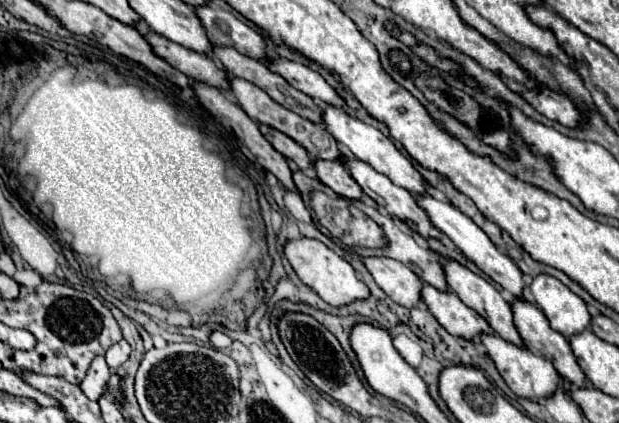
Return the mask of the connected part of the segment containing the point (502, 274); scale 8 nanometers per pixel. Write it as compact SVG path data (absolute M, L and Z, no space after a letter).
M417 196L417 202L419 202L419 206L429 214L431 222L433 222L449 240L453 240L453 242L463 250L463 254L465 254L479 270L483 270L483 272L485 272L493 282L497 282L501 288L509 290L515 298L525 300L525 288L527 288L527 284L525 284L525 280L523 280L523 276L521 276L521 270L517 268L517 264L513 264L513 260L511 260L507 254L503 254L501 250L497 250L497 246L489 240L489 236L487 236L481 228L477 228L477 224L473 224L473 220L469 220L469 218L467 218L463 212L459 212L457 208L453 208L453 206L449 206L449 204L443 204L443 202L439 202L439 200L431 198L431 196Z

